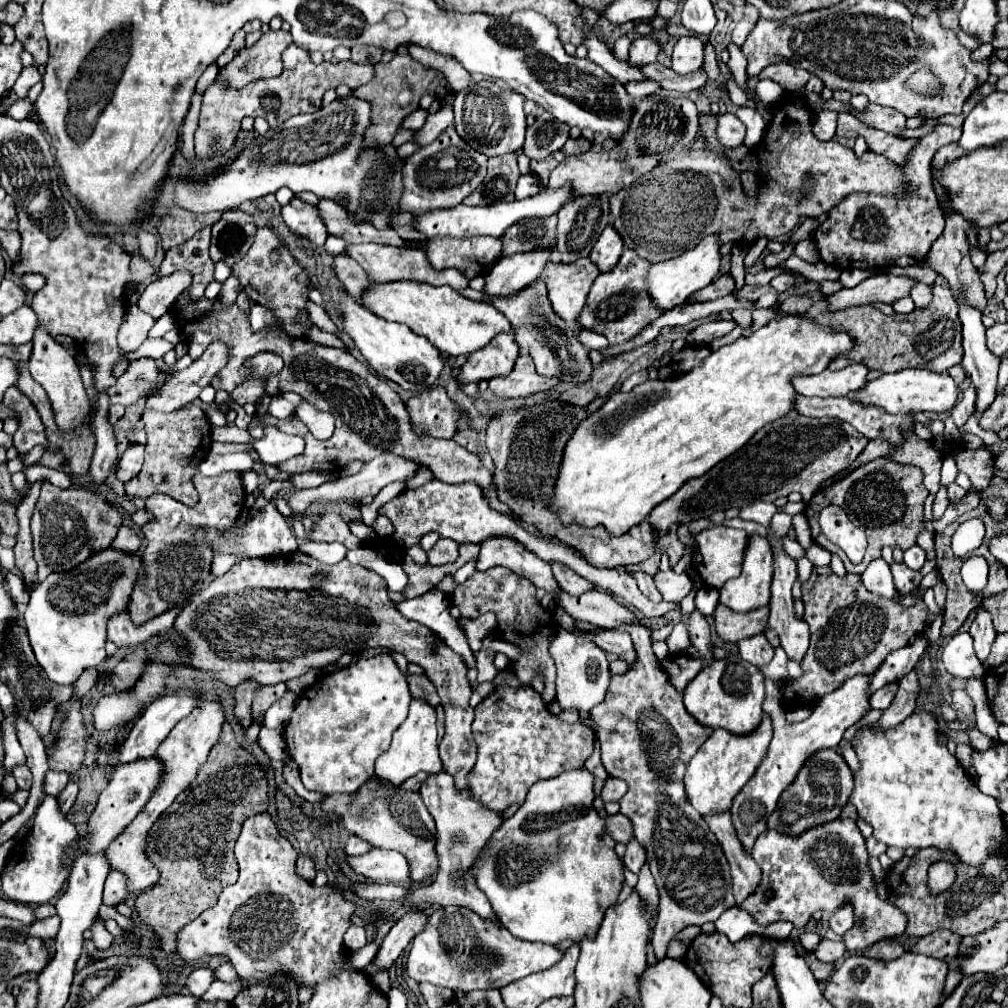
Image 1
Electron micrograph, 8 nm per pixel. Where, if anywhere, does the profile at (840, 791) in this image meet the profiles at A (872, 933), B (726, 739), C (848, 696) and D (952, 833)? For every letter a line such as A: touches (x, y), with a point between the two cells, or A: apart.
A: touches (803, 831)
B: apart
C: touches (794, 778)
D: touches (853, 786)

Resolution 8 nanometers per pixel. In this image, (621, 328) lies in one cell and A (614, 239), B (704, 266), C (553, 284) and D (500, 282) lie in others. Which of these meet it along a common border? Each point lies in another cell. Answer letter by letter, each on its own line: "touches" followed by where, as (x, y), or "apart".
A: touches (616, 263)
B: touches (648, 292)
C: touches (586, 297)
D: apart

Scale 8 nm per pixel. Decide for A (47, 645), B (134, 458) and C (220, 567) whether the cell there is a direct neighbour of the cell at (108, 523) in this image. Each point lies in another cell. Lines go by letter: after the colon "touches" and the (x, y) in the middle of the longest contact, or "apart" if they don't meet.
A: touches (77, 565)
B: apart
C: apart

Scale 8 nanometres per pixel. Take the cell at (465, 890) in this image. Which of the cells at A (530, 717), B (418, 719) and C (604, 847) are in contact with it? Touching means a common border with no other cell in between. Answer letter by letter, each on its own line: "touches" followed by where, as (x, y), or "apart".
A: touches (482, 802)
B: touches (435, 773)
C: touches (474, 876)

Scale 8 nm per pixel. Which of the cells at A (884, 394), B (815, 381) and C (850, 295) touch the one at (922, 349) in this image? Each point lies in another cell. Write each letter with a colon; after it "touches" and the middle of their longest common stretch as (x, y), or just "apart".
A: touches (917, 368)
B: touches (862, 365)
C: touches (848, 307)

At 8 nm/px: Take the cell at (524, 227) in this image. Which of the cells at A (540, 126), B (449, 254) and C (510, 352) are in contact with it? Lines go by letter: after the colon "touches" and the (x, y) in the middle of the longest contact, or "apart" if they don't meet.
A: apart
B: touches (501, 248)
C: apart

